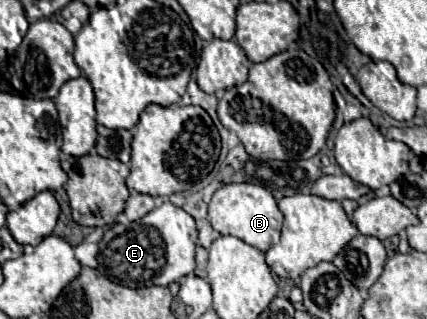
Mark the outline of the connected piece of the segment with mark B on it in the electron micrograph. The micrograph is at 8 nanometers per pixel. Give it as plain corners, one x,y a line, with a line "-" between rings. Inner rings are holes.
254,184
222,186
220,190
214,192
214,196
210,200
208,220
216,232
236,236
262,252
266,252
270,246
274,246
280,240
282,212
278,210
274,196
264,186
254,186

